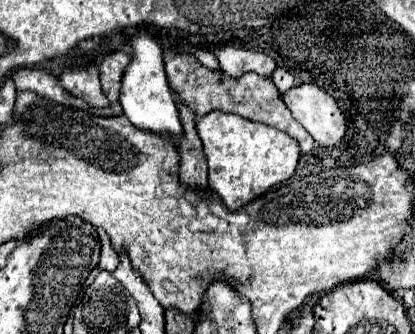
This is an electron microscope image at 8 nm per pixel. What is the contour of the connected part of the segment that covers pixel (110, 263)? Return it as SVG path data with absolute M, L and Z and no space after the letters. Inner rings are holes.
M97 228L99 240L101 240L101 262L99 262L99 270L107 270L107 272L115 272L119 258L111 258L111 240L107 236L107 232L103 228Z

